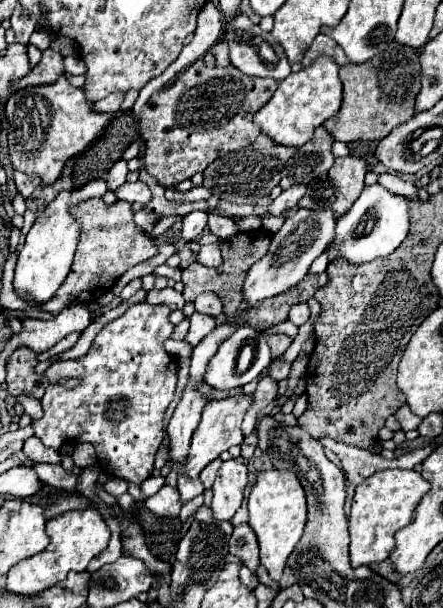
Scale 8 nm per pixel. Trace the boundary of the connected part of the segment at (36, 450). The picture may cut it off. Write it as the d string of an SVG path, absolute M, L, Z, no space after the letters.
M31 436L25 440L23 452L33 460L33 462L49 462L49 464L61 464L61 456L59 452L43 446L43 442L39 442L37 436Z

